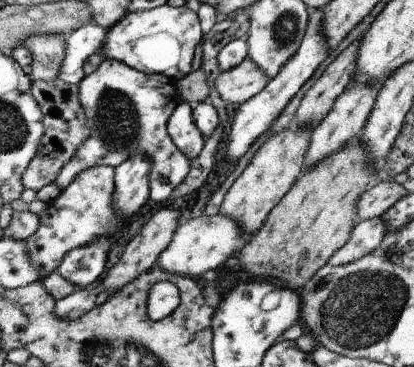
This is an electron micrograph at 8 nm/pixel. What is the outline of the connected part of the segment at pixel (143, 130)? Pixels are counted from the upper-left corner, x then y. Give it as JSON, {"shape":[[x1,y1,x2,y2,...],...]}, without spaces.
{"shape":[[102,59,97,68,91,74,81,78,76,85,78,87,78,102,84,110,84,116,90,122,86,124,90,134,74,150,74,156,58,170,58,176,54,180,58,189,61,191,67,187,80,170,100,165,116,168,121,161,126,160,132,154,146,154,146,158,150,160,149,198,152,202,164,203,172,189,182,182,190,164,189,159,172,144,166,132,168,117,172,114,175,106,181,102,174,80,162,74,144,74,117,60]]}

